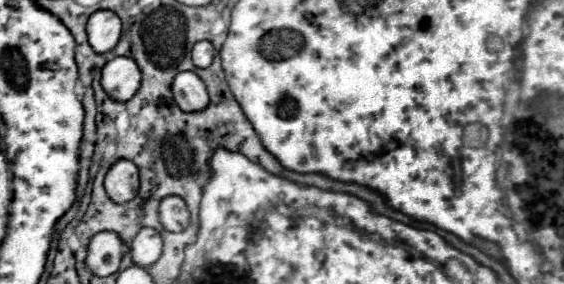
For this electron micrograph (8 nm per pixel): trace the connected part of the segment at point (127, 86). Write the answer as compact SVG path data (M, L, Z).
M113 57L101 69L101 87L115 101L129 101L141 85L141 73L129 57Z

